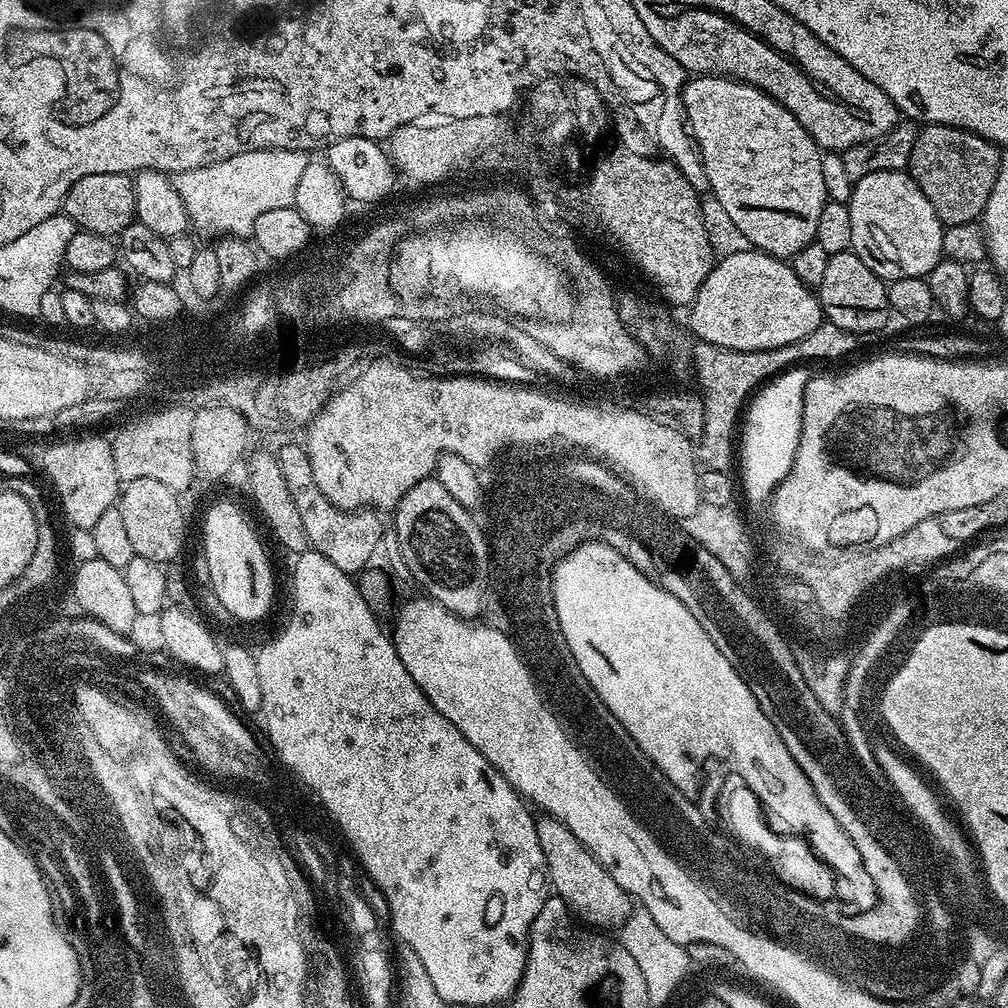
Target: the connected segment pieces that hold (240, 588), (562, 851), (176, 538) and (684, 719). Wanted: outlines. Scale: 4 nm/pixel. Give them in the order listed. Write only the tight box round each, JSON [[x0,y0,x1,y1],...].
[[204,500,272,620],[536,815,634,930],[118,478,185,565],[553,542,877,910]]

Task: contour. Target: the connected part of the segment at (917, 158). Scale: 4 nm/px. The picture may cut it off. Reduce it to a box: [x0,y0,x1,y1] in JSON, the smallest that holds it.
[908,124,1001,225]

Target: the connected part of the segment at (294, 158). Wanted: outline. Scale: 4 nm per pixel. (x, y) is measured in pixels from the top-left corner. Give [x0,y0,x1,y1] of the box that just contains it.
[171,148,309,238]

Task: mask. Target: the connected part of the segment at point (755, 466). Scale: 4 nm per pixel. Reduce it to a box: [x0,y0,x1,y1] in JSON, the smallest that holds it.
[738,366,810,504]

